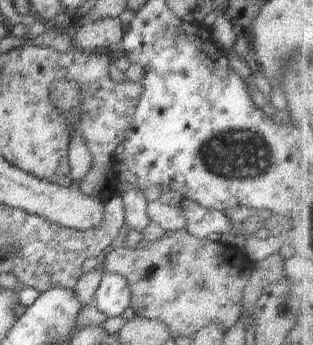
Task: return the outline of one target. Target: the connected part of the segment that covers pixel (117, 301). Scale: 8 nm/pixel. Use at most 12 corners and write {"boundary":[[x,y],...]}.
{"boundary":[[103,270],[94,305],[118,322],[132,304],[123,276]]}

